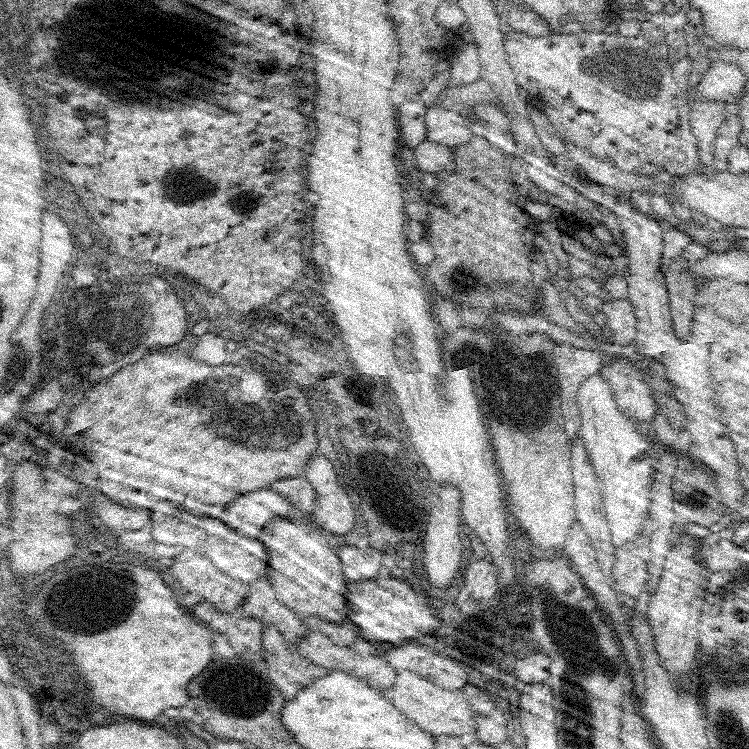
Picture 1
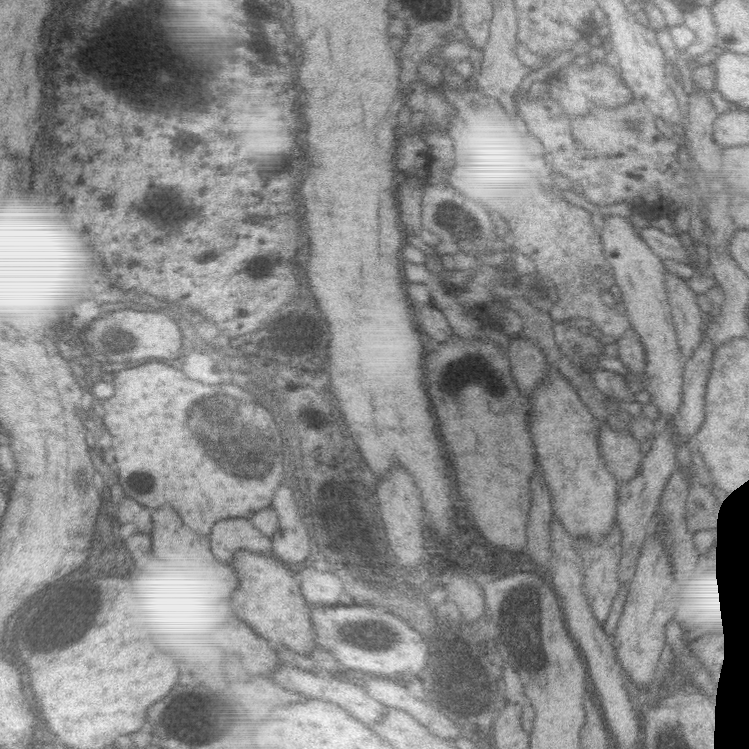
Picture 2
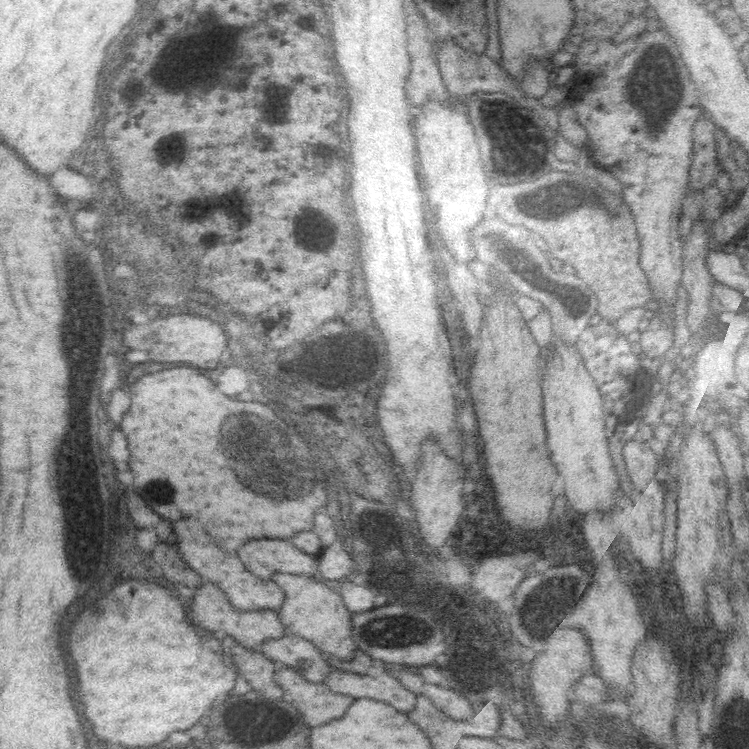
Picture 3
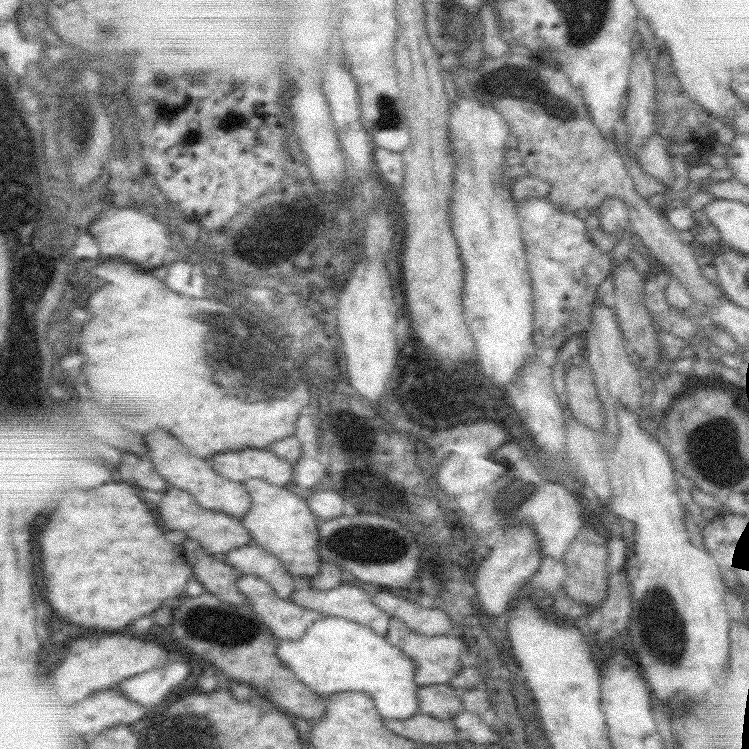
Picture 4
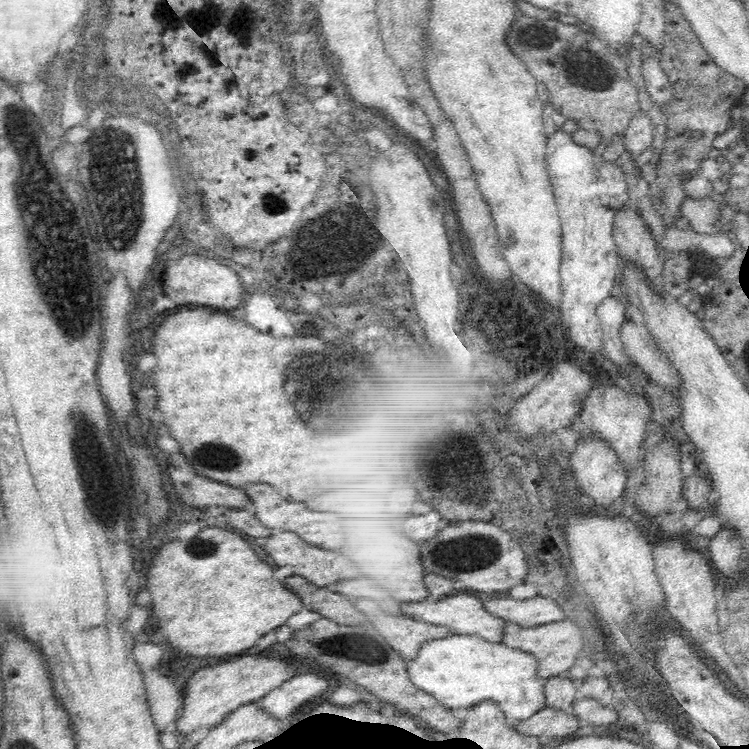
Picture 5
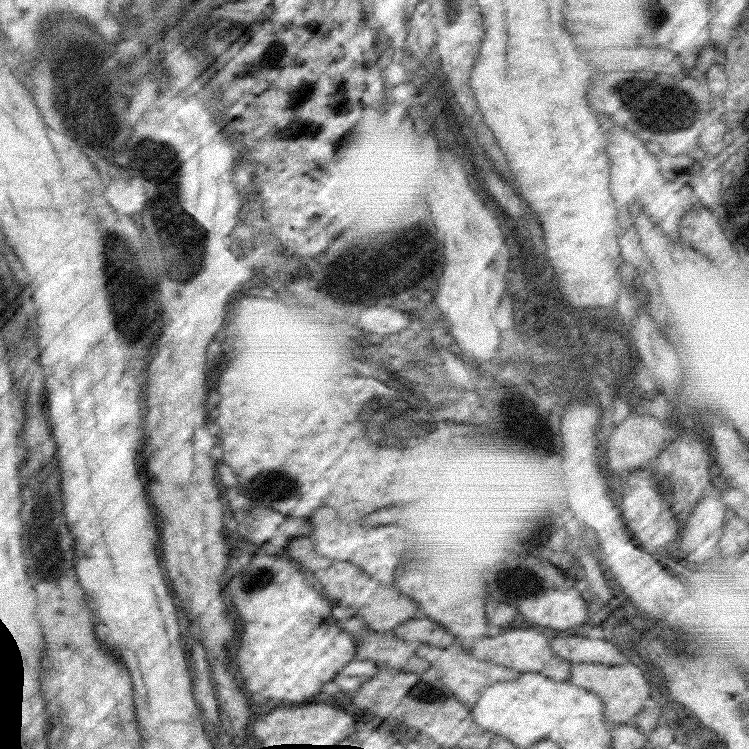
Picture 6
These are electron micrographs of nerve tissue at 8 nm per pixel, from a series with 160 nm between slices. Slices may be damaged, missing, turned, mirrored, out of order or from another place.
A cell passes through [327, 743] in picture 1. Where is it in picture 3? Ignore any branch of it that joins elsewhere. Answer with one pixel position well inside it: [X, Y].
[370, 737]

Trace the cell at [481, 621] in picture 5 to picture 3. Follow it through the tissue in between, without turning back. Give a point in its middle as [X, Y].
[387, 687]

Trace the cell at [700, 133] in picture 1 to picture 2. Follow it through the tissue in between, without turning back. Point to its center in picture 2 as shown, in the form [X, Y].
[706, 150]

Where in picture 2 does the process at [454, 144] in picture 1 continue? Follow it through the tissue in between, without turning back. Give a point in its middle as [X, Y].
[561, 237]

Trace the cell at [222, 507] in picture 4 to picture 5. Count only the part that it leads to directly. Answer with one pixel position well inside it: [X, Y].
[324, 529]

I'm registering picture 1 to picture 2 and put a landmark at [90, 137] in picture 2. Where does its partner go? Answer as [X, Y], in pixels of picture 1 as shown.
[89, 129]

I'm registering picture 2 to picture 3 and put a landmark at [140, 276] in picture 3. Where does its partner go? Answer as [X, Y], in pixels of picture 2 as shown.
[93, 278]

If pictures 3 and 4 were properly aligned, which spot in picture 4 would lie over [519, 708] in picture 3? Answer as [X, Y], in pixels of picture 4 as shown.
[459, 649]

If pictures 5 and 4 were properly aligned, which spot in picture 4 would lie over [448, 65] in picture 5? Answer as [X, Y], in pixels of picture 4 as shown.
[441, 96]

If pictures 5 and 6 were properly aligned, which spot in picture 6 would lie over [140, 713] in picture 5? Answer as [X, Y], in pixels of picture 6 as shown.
[194, 748]

